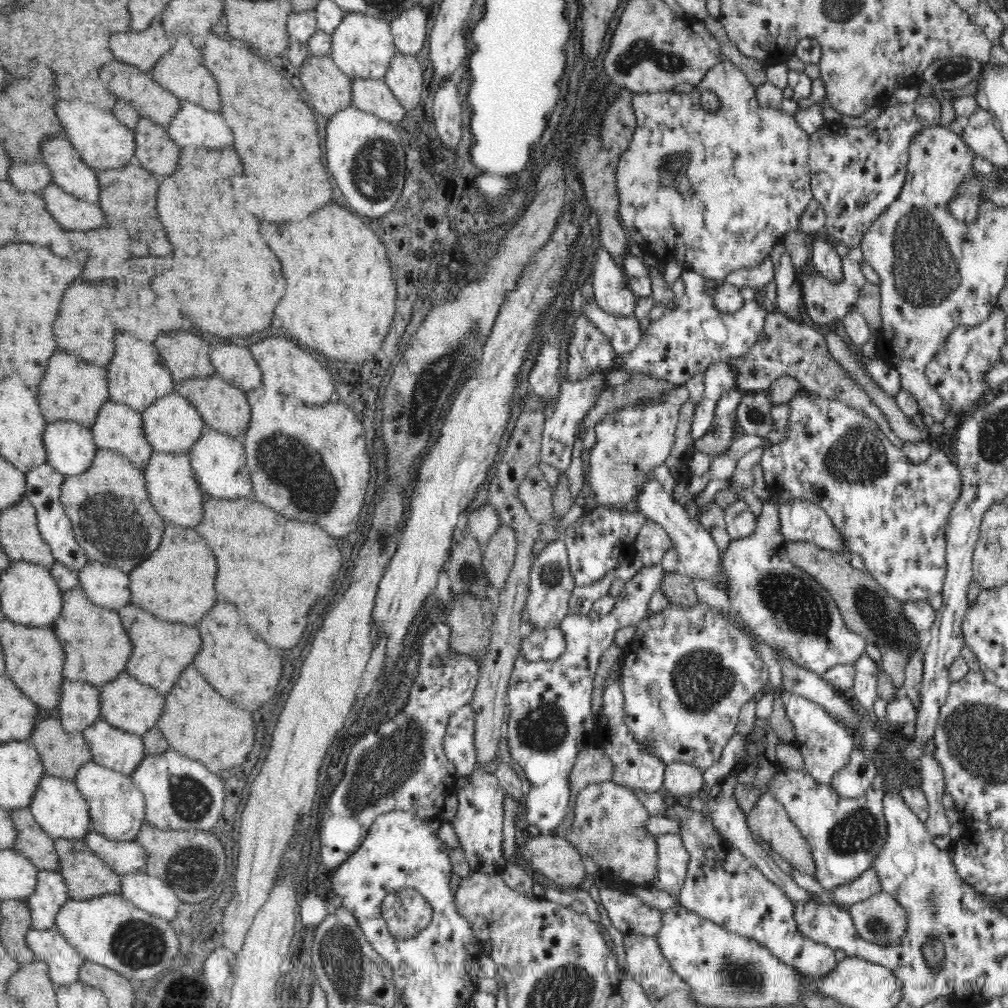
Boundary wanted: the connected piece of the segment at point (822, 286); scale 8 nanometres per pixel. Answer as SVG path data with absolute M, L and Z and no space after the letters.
M850 248L848 254L841 258L842 279L830 282L823 274L817 277L802 274L799 276L801 281L802 304L806 307L806 314L809 320L818 326L829 326L834 329L841 322L841 318L854 306L859 298L862 286L867 282L862 273L863 254L860 248Z

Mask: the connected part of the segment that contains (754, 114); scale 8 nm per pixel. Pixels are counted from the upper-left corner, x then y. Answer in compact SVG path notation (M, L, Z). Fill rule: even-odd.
M725 59L718 62L715 68L707 73L707 76L696 86L690 94L680 93L682 96L682 108L672 110L670 108L670 96L668 94L654 94L654 118L652 118L652 95L651 93L633 93L631 98L632 108L636 117L636 128L631 142L626 151L620 155L616 169L616 188L619 196L620 222L631 241L634 249L641 253L647 253L658 257L665 265L675 260L684 265L684 270L692 270L713 280L724 280L725 276L740 269L757 267L764 262L773 246L779 244L786 232L798 231L800 220L803 219L804 211L810 200L813 199L811 178L809 175L809 142L810 135L798 125L794 116L778 108L777 110L763 111L756 99L755 87L747 80L747 77L734 66L733 62ZM702 92L714 92L720 101L721 112L708 113L700 103Z

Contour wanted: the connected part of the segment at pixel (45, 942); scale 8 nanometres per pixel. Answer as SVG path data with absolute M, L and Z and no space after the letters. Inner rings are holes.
M56 927L32 928L24 940L25 948L32 950L34 957L48 966L48 976L55 986L68 985L79 980L78 972L86 961L59 934Z

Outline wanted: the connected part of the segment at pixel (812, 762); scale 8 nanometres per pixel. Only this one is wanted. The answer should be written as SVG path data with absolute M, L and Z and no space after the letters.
M794 692L781 693L787 717L791 720L795 730L794 746L800 749L805 770L818 784L831 784L833 776L848 764L854 750L854 739L851 728L843 724L839 717L831 716L826 708L808 700L806 697L796 695Z

